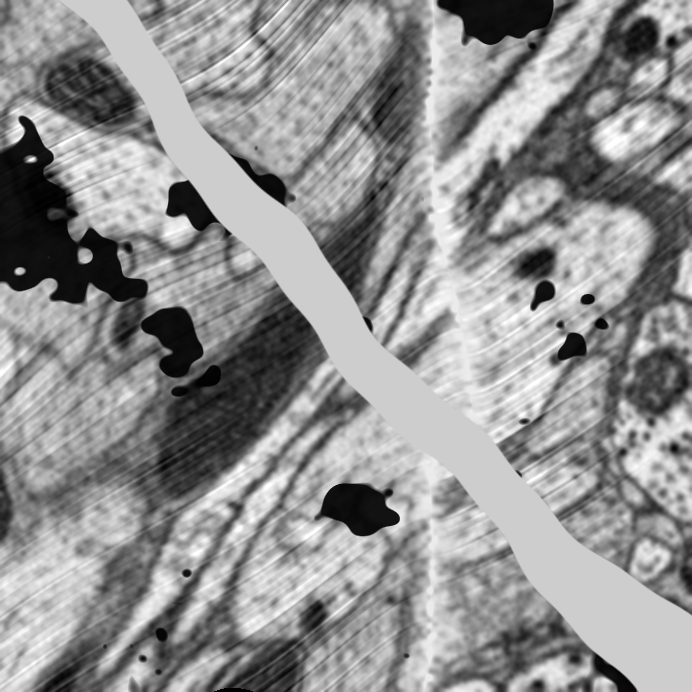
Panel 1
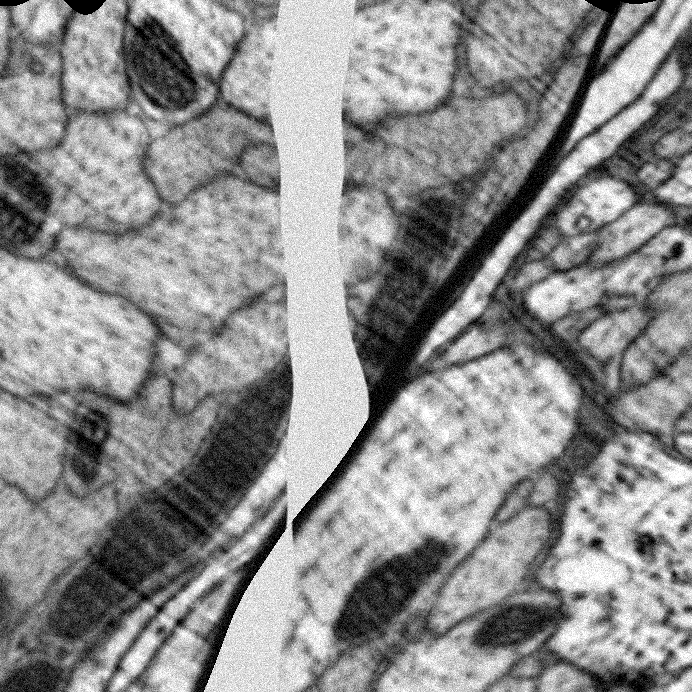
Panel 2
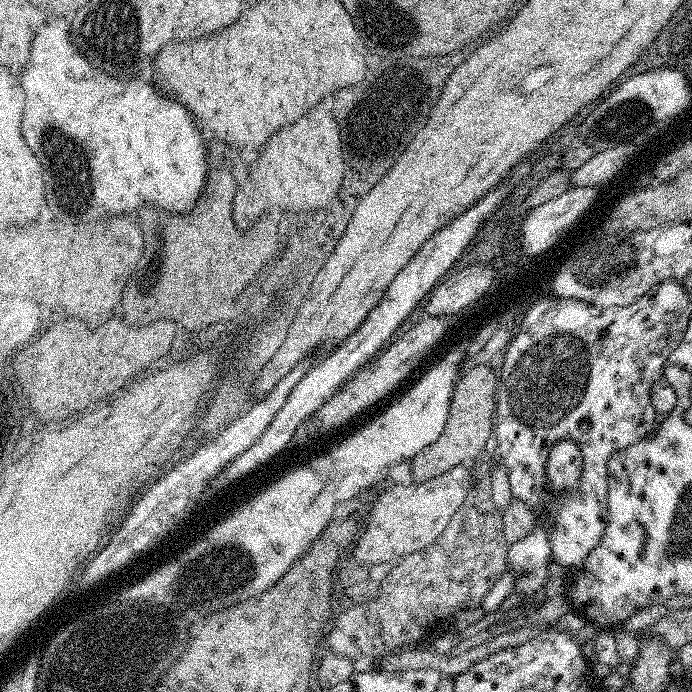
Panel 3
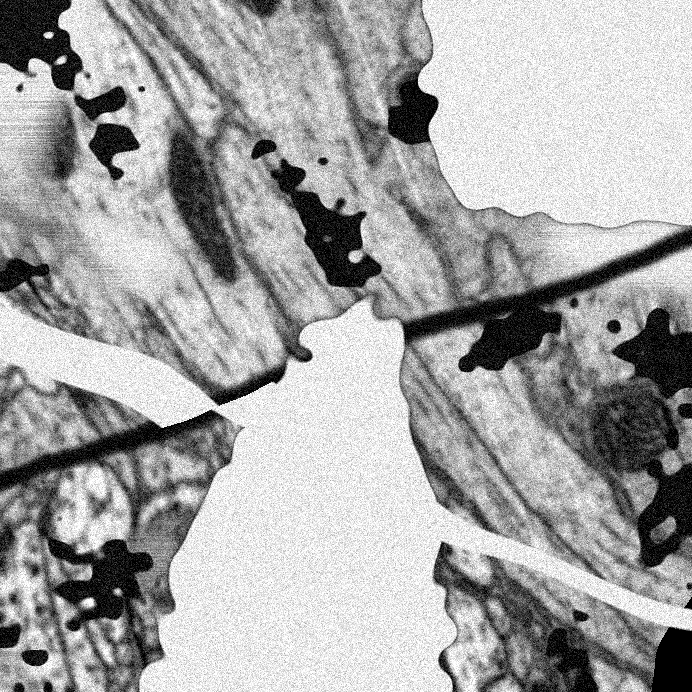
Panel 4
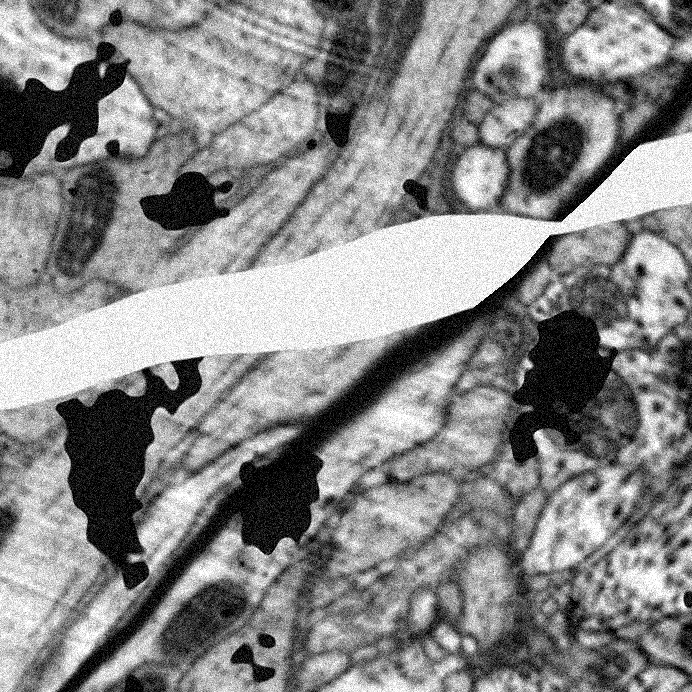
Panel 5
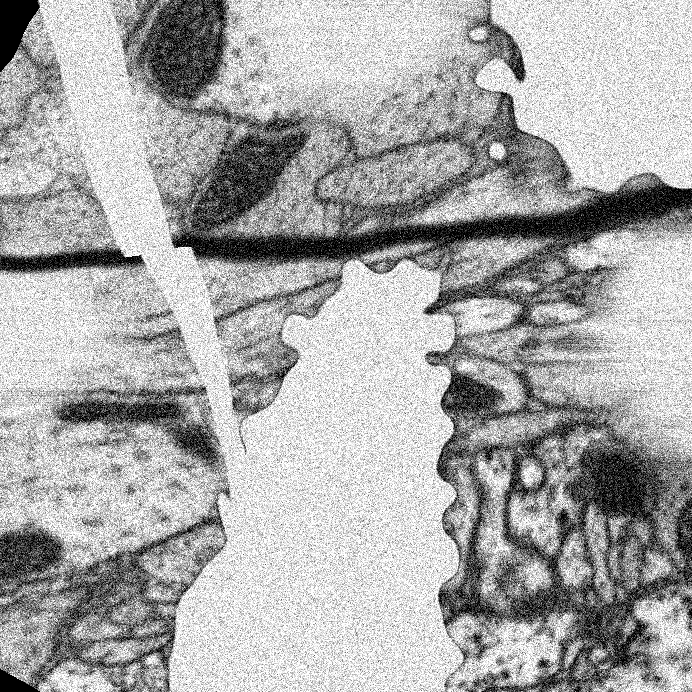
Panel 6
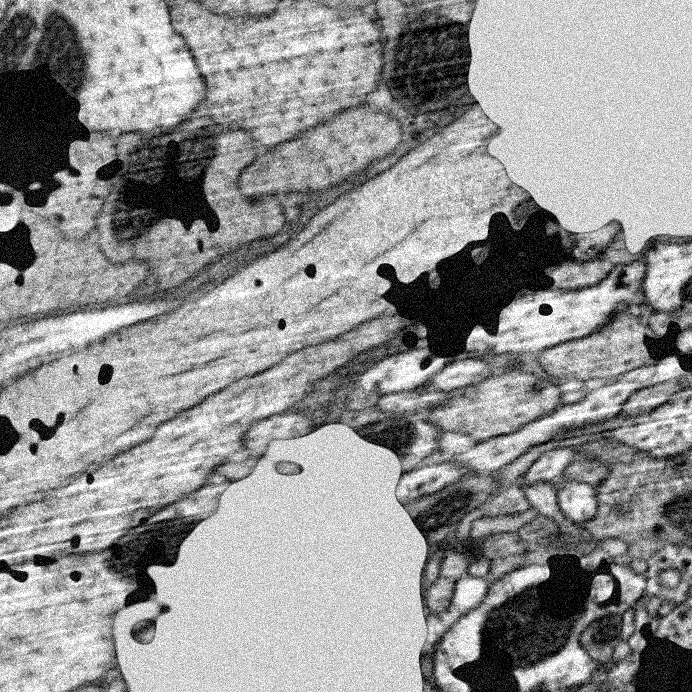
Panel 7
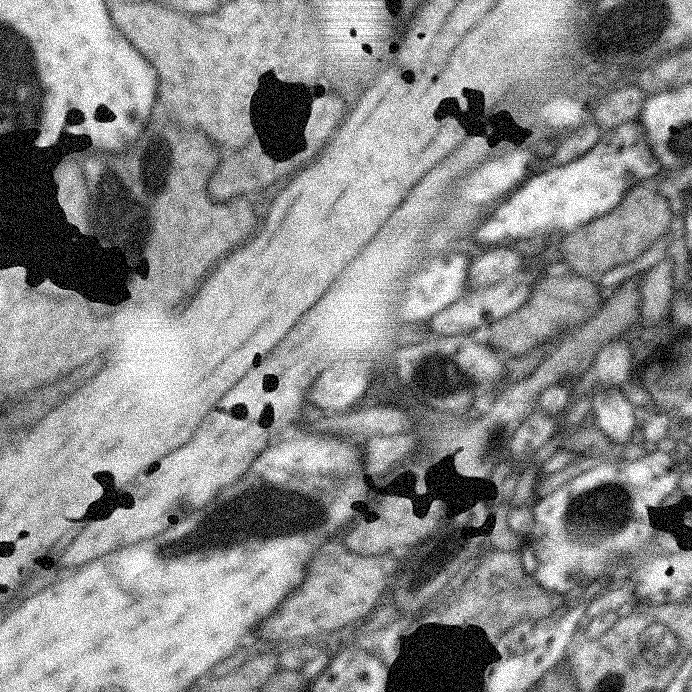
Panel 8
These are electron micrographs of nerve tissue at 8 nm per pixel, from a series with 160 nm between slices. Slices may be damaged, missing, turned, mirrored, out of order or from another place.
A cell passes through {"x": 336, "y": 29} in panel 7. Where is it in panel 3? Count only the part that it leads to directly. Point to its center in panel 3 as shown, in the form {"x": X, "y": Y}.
{"x": 245, "y": 82}

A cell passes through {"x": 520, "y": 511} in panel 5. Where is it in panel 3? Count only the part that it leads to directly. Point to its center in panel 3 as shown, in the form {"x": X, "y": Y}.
{"x": 519, "y": 521}

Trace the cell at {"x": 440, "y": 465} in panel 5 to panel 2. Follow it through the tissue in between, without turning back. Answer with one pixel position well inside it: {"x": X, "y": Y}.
{"x": 486, "y": 580}

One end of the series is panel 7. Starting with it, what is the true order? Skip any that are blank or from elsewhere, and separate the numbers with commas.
7, 8, 6, 4, 5, 3, 1, 2

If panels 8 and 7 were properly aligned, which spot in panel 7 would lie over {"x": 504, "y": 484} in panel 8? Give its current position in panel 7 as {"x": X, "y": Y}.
{"x": 436, "y": 565}

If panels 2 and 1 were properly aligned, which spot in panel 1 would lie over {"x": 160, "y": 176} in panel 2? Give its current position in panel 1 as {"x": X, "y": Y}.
{"x": 274, "y": 48}

